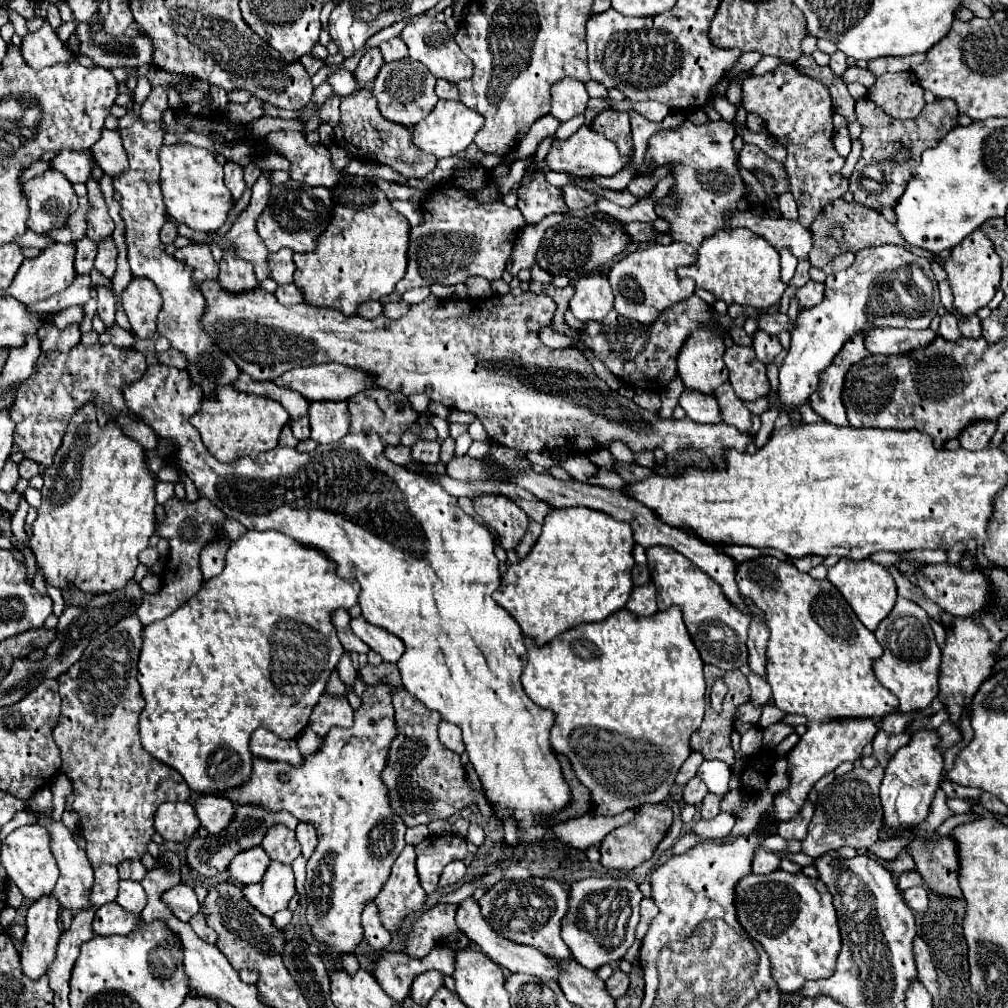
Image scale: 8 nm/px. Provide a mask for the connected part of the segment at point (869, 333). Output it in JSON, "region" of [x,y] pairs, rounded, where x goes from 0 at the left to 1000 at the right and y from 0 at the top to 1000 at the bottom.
{"region":[[[864,324],[856,330],[858,344],[864,352],[892,352],[908,344],[916,344],[930,332],[924,326],[906,328],[906,326],[884,326],[884,324]]]}

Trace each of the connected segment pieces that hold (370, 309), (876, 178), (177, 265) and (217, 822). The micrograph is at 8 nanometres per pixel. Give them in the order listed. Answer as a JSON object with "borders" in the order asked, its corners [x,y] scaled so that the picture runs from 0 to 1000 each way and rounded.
{"borders":[[[[364,299],[356,305],[356,309],[352,309],[352,313],[362,316],[372,316],[374,313],[378,313],[378,309],[380,309],[380,303],[376,299]]],[[[862,96],[850,100],[850,120],[856,130],[852,140],[856,142],[856,154],[848,164],[848,170],[842,176],[842,188],[850,201],[864,203],[872,207],[872,203],[888,203],[890,195],[896,191],[900,180],[904,178],[906,166],[912,164],[912,156],[920,146],[928,146],[943,128],[947,128],[951,110],[947,100],[943,98],[928,98],[918,104],[916,110],[908,118],[892,120],[872,108]]],[[[142,118],[132,124],[120,128],[122,146],[128,158],[126,170],[112,176],[112,186],[120,193],[120,217],[124,221],[124,241],[126,241],[126,257],[130,263],[132,275],[144,275],[154,281],[162,295],[162,307],[158,311],[156,328],[170,338],[172,346],[178,346],[188,356],[189,376],[201,384],[205,394],[211,394],[213,384],[229,382],[233,378],[237,366],[235,362],[207,336],[207,332],[199,326],[197,316],[203,307],[203,295],[193,287],[189,277],[189,265],[176,259],[172,253],[166,253],[164,243],[158,237],[158,229],[164,223],[164,203],[158,186],[158,146],[162,144],[164,130],[158,122],[146,122]]],[[[199,789],[193,797],[193,807],[199,814],[199,818],[209,826],[217,828],[227,820],[227,816],[233,813],[235,801],[215,789]]]]}

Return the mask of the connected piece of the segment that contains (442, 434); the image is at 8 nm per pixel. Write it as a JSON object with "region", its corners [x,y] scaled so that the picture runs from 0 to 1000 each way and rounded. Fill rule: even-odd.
{"region":[[[431,414],[428,416],[428,421],[434,427],[436,439],[439,438],[443,434],[445,434],[445,421],[443,417]]]}

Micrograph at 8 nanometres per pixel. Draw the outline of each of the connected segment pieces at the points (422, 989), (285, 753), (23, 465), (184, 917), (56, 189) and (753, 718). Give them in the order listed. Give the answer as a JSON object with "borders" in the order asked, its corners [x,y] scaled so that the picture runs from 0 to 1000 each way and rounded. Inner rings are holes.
{"borders":[[[[422,963],[410,973],[410,993],[418,999],[426,995],[430,985],[439,977],[439,967],[436,963]]],[[[257,721],[249,727],[247,743],[251,749],[257,749],[267,755],[285,755],[289,759],[297,759],[301,749],[297,747],[291,733],[277,733],[273,727],[269,727],[263,721]]],[[[23,455],[21,459],[19,459],[19,469],[21,469],[21,473],[23,475],[31,475],[31,473],[35,473],[35,471],[39,471],[39,461],[35,461],[33,457],[27,457],[27,455]]],[[[174,878],[172,882],[166,882],[160,892],[170,902],[170,906],[180,914],[188,914],[197,904],[195,888],[186,878]]],[[[45,170],[43,174],[29,178],[23,184],[23,193],[31,209],[27,217],[27,227],[31,227],[33,231],[47,231],[47,229],[59,227],[64,223],[66,215],[76,209],[76,193],[72,189],[72,184],[61,172],[55,172],[55,170]]],[[[745,695],[737,697],[731,705],[729,705],[729,711],[727,711],[727,721],[735,721],[737,717],[745,717],[745,719],[751,719],[753,713],[755,713],[755,701],[749,701]]]]}

